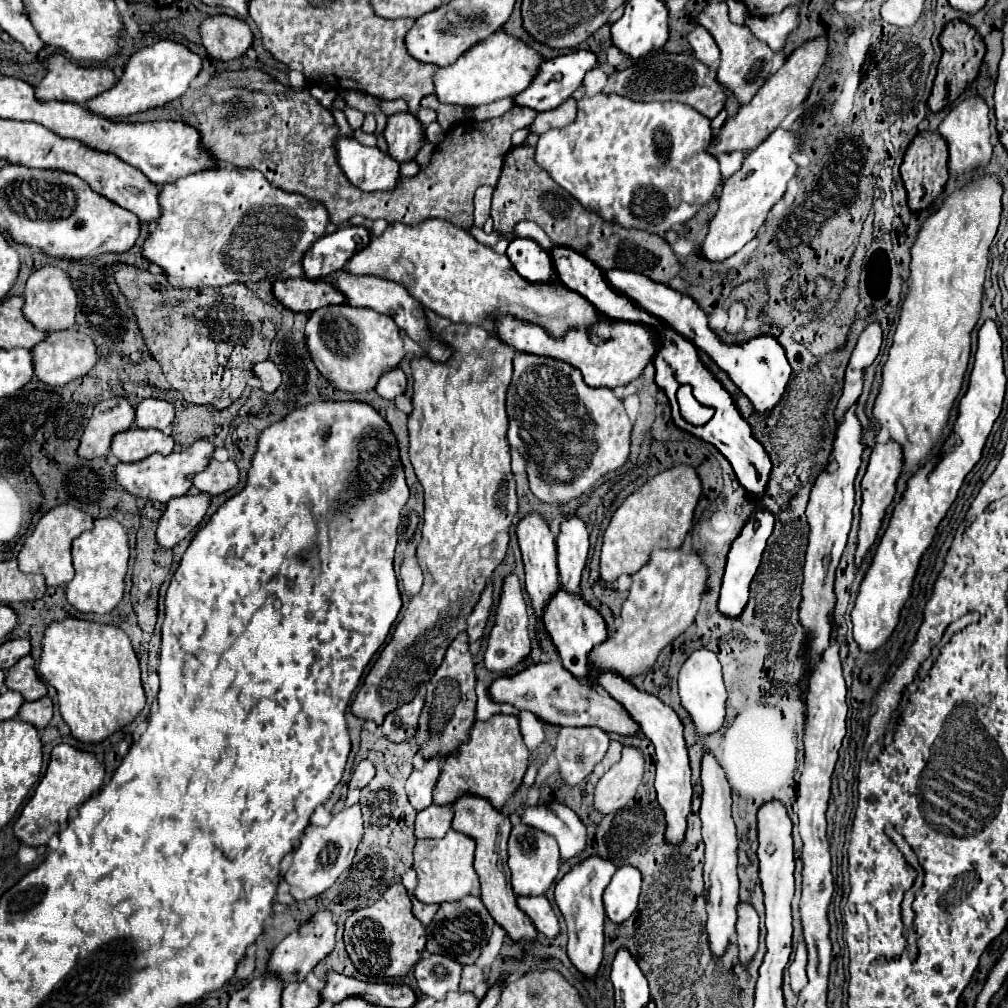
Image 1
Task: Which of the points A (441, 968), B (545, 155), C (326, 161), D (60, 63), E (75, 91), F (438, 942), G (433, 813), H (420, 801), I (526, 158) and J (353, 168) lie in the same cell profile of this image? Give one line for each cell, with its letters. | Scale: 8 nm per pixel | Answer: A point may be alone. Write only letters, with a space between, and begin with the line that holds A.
A
B
C
D E
F
G
H
I
J

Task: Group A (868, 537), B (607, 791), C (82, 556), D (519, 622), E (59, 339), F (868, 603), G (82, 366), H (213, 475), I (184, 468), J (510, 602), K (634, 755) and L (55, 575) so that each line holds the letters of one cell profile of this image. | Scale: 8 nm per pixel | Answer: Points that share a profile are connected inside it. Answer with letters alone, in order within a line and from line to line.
A
B K
C
D J
E G
F
H
I
L

